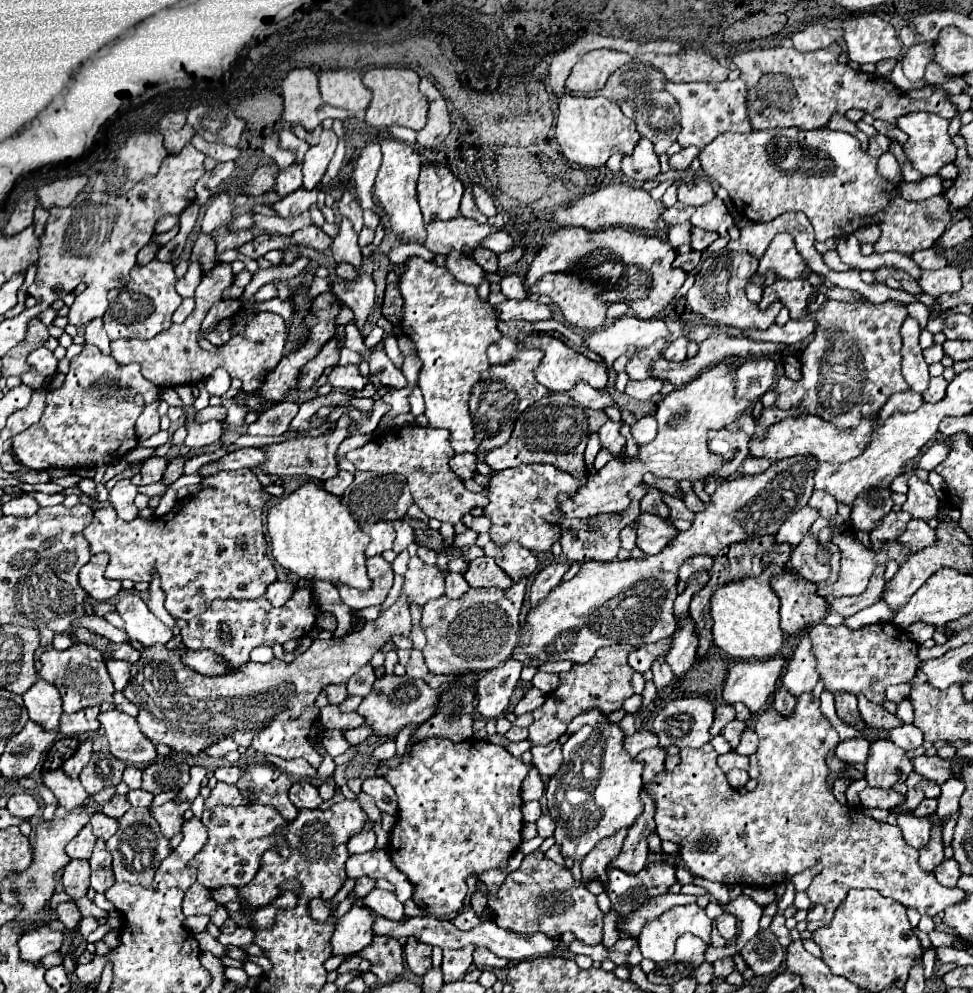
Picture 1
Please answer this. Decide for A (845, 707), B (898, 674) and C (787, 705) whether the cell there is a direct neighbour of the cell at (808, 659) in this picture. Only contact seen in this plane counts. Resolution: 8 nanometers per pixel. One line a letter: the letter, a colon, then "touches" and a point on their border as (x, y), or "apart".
A: apart
B: touches (814, 653)
C: touches (788, 689)

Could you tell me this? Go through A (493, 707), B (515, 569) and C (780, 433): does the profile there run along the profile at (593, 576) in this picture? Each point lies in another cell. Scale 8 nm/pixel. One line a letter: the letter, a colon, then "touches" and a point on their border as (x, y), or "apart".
A: touches (517, 661)
B: apart
C: touches (796, 455)

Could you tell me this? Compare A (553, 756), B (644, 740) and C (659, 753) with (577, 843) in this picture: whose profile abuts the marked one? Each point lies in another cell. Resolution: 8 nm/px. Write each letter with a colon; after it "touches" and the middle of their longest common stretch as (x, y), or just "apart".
A: touches (560, 763)
B: touches (626, 749)
C: touches (643, 767)

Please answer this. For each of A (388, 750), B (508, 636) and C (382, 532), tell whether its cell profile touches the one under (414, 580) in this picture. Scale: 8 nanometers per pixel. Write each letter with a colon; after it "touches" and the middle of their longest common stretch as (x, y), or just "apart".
A: apart
B: touches (432, 599)
C: apart

